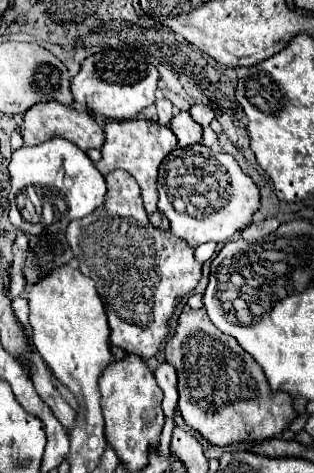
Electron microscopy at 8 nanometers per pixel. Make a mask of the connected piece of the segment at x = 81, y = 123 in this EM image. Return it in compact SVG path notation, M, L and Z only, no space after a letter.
M58 101L36 103L34 107L30 107L24 113L24 123L22 123L20 135L22 135L26 145L38 145L38 143L44 143L44 141L54 139L54 137L68 139L70 143L78 145L82 151L100 149L104 145L104 131L102 131L102 127L86 111L76 111L76 109L66 107L66 105L58 103Z

